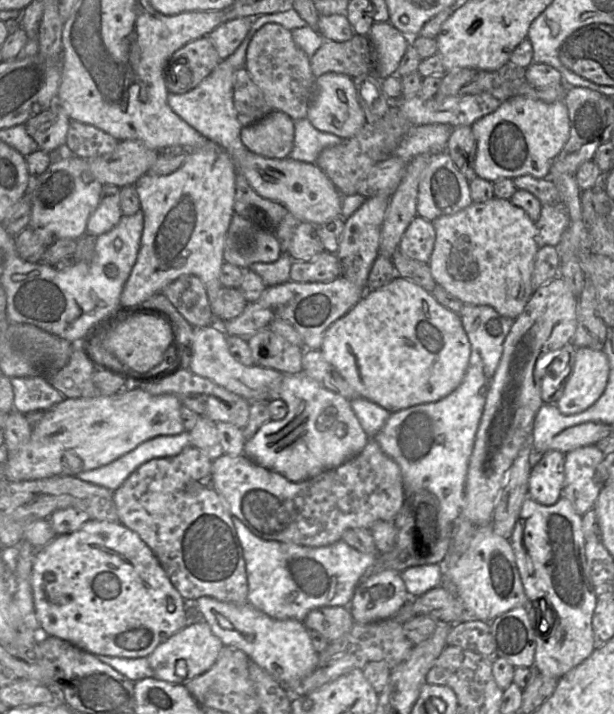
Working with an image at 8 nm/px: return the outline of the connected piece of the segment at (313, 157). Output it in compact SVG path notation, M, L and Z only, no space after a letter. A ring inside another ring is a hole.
M308 118L294 121L294 127L294 147L288 156L293 160L316 164L322 150L343 141L339 136L316 129Z

